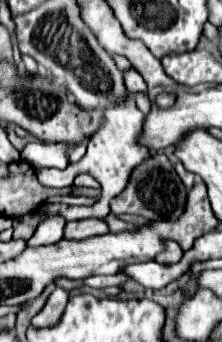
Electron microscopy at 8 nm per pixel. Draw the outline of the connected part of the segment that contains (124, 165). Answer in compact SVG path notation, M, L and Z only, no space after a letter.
M128 93L120 103L104 109L104 121L102 121L100 129L88 137L88 151L78 163L70 163L66 169L38 169L36 171L38 181L46 187L70 187L74 175L78 175L78 173L92 175L102 187L102 195L92 207L46 207L44 213L64 215L66 221L78 221L78 219L88 219L88 217L90 219L92 217L104 219L108 215L110 199L116 197L116 193L120 193L120 189L124 189L124 185L128 183L128 173L136 165L140 165L140 161L144 161L144 157L150 155L148 149L144 149L142 145L136 143L136 137L140 135L142 123L144 123L144 113L138 111L132 95Z

